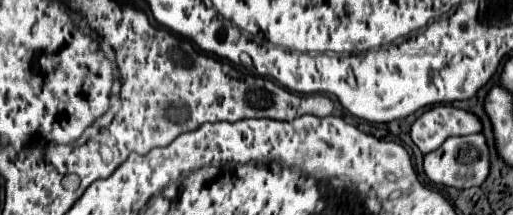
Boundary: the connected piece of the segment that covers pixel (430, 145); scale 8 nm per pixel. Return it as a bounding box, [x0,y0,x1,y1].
[411,105,483,153]

